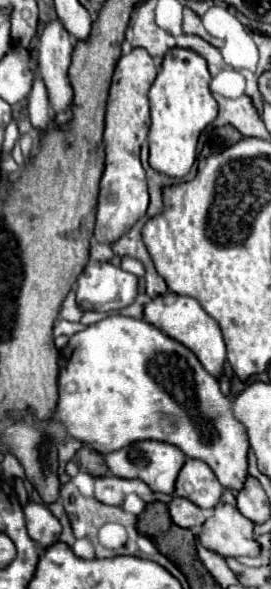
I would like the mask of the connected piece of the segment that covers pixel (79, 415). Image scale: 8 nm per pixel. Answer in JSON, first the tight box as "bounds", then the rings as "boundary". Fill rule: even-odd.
{"bounds":[57,316,249,488],"boundary":[[[107,316],[105,320],[91,324],[69,338],[69,344],[59,354],[57,414],[69,436],[89,444],[101,454],[109,454],[137,440],[161,440],[181,448],[187,458],[203,460],[223,488],[243,488],[247,476],[249,440],[245,426],[233,416],[231,400],[221,394],[217,378],[201,366],[191,350],[143,320]]]}

